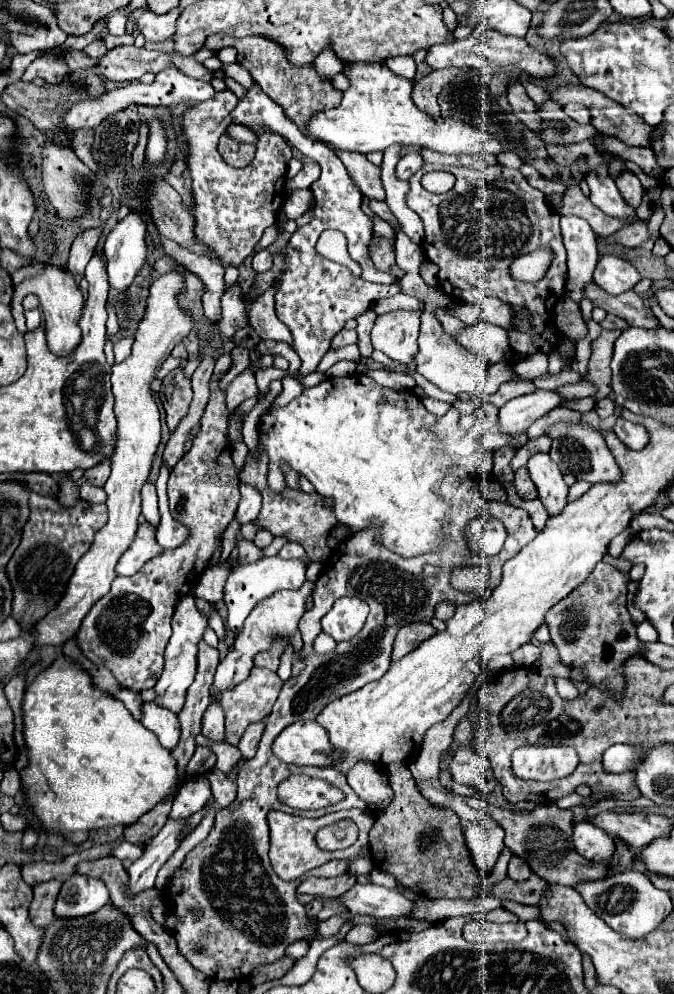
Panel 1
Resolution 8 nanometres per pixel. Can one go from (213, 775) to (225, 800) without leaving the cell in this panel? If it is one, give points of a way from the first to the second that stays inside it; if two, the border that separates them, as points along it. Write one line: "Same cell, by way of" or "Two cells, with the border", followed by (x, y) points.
Same cell, by way of (217, 788)

